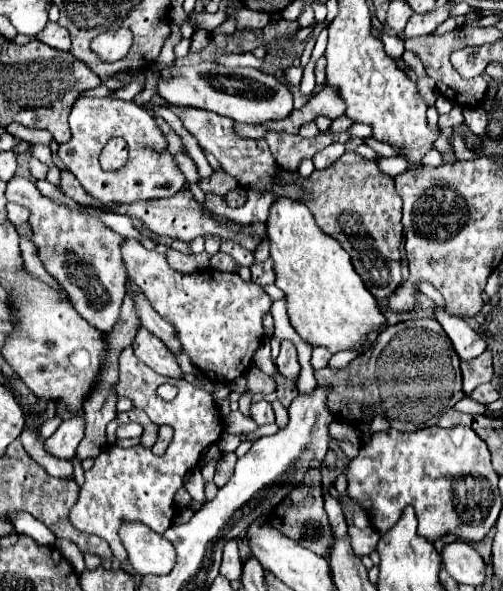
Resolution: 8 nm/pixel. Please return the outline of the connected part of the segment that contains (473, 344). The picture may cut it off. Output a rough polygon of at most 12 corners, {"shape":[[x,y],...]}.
{"shape":[[429,283],[421,291],[435,301],[441,323],[461,361],[475,359],[485,343],[463,319],[443,309]]}

